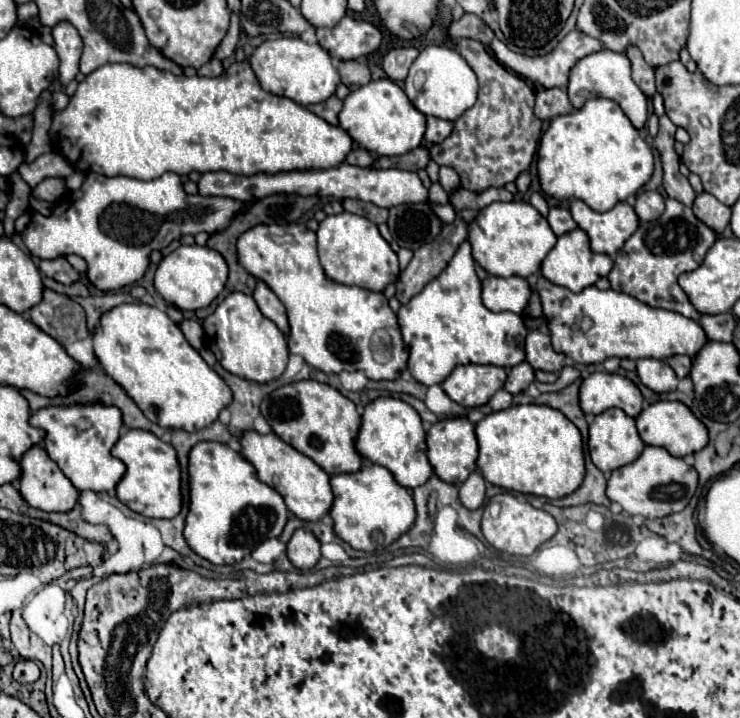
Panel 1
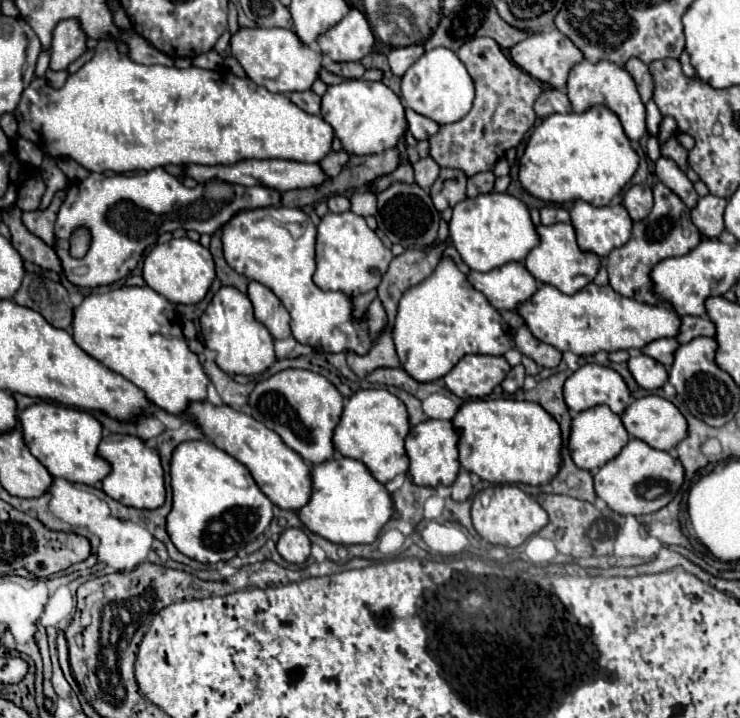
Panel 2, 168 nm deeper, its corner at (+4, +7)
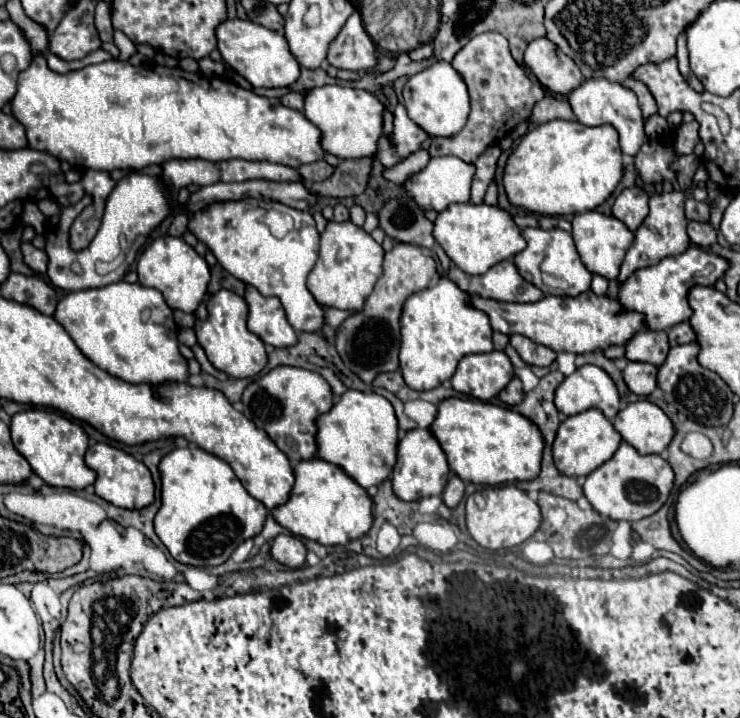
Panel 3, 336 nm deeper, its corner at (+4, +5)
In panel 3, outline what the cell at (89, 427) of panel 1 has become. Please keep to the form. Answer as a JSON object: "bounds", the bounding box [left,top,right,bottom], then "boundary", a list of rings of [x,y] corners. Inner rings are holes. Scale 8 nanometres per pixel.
{"bounds":[10,408,96,490],"boundary":[[[32,408],[12,416],[10,432],[14,448],[30,462],[34,474],[40,476],[46,484],[72,490],[82,490],[94,484],[96,472],[84,462],[84,454],[88,450],[88,434],[78,422],[54,410]]]}

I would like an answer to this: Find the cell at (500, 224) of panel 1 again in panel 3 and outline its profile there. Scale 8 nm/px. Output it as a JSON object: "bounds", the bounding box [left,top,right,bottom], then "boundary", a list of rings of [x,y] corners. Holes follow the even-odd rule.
{"bounds":[434,204,526,274],"boundary":[[[450,204],[434,222],[434,238],[446,250],[450,260],[468,274],[484,274],[494,264],[508,260],[526,248],[514,218],[500,206],[488,204]]]}

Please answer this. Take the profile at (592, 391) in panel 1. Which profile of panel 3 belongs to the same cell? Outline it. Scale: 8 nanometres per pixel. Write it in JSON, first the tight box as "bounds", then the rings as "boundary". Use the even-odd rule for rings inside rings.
{"bounds":[554,364,620,420],"boundary":[[[586,364],[564,378],[556,390],[554,404],[564,416],[600,408],[608,420],[614,420],[620,410],[620,394],[614,380],[602,368]]]}

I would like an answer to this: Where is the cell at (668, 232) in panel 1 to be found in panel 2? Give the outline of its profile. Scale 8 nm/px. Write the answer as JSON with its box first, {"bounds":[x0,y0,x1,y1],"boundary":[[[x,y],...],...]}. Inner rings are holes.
{"bounds":[604,182,700,304],"boundary":[[[658,182],[652,190],[654,190],[654,208],[652,208],[652,212],[644,220],[634,224],[630,242],[626,242],[624,246],[612,250],[610,256],[606,258],[604,266],[606,266],[608,276],[610,276],[610,286],[618,294],[634,298],[638,302],[646,302],[646,304],[660,304],[658,296],[652,292],[650,270],[664,258],[688,254],[700,242],[700,232],[692,224],[690,210],[680,200],[680,196],[676,196],[662,182]]]}

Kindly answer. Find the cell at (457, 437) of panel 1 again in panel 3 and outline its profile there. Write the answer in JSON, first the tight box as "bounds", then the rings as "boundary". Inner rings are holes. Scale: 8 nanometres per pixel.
{"bounds":[392,428,450,502],"boundary":[[[428,428],[408,430],[398,444],[398,462],[396,462],[396,468],[392,470],[394,494],[406,502],[418,500],[418,496],[420,498],[442,496],[448,476],[450,476],[450,466],[436,436]]]}

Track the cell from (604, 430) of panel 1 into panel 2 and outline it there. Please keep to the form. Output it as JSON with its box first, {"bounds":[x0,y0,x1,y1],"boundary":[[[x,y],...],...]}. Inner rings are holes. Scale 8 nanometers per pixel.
{"bounds":[568,406,628,472],"boundary":[[[594,406],[592,410],[584,410],[572,418],[570,426],[570,438],[568,438],[568,452],[576,466],[588,472],[596,472],[600,466],[604,466],[608,460],[616,458],[620,450],[628,444],[628,432],[622,426],[622,420],[618,414],[608,410],[608,406]]]}

